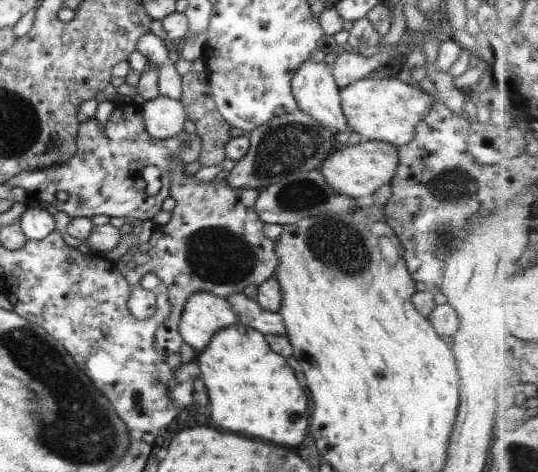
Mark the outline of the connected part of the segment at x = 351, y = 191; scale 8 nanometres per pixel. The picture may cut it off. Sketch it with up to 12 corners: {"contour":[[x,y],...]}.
{"contour":[[363,140],[337,147],[319,171],[355,199],[391,184],[398,147]]}

